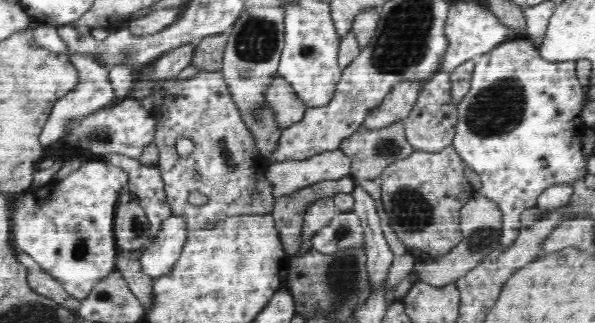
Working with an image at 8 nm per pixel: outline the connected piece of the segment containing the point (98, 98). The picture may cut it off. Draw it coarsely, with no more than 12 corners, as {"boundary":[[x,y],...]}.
{"boundary":[[70,53],[79,79],[58,99],[39,138],[60,142],[74,121],[114,103],[108,65]]}

